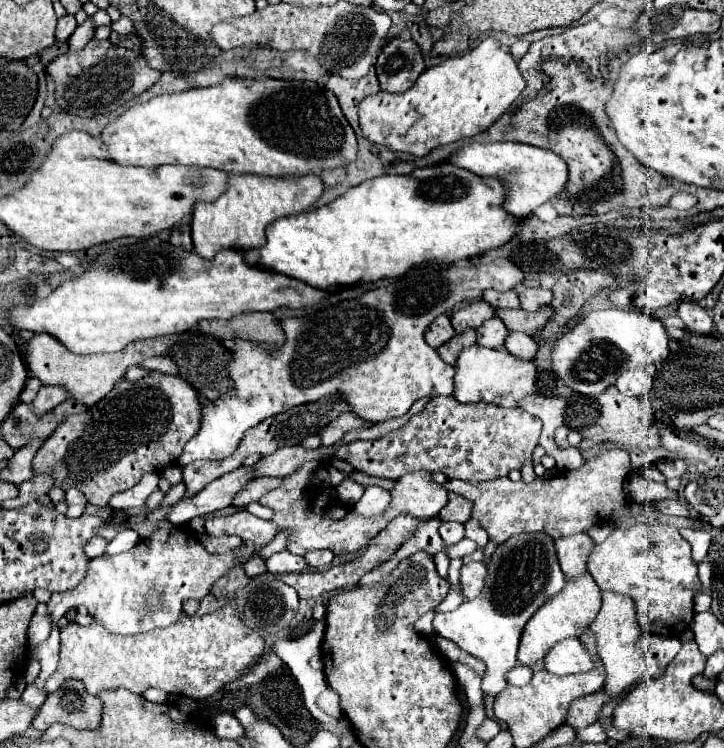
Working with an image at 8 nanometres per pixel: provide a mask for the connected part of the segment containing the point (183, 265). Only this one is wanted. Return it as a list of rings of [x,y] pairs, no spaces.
[[[150,237],[134,245],[122,245],[120,249],[106,249],[96,257],[94,263],[90,263],[90,269],[84,275],[62,283],[46,299],[40,299],[28,307],[14,307],[10,323],[34,333],[50,333],[72,353],[118,353],[134,341],[186,333],[200,319],[230,319],[240,313],[274,311],[280,307],[314,307],[326,297],[328,291],[310,287],[308,283],[286,277],[282,273],[272,273],[262,267],[248,265],[242,251],[222,249],[212,259],[202,259],[194,251],[188,253],[168,241]]]

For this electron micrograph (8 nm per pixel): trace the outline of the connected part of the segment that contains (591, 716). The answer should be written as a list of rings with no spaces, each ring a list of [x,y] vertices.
[[[600,689],[596,693],[574,699],[568,709],[568,715],[566,715],[566,725],[570,725],[572,729],[584,729],[584,727],[592,725],[598,719],[602,705],[606,701],[608,701],[606,689]]]

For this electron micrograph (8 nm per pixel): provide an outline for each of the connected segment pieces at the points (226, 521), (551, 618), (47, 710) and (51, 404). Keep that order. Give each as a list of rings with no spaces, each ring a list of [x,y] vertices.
[[[240,511],[230,517],[208,519],[206,533],[214,535],[214,537],[238,535],[242,541],[254,543],[256,551],[260,551],[262,547],[266,547],[274,539],[274,535],[278,533],[278,527],[272,521],[264,521],[248,511]]]
[[[584,573],[584,577],[578,577],[576,581],[568,581],[566,587],[556,597],[550,597],[550,601],[544,603],[528,621],[524,635],[520,639],[518,663],[530,667],[538,665],[558,641],[566,637],[578,637],[582,629],[596,619],[596,613],[600,611],[600,601],[602,601],[600,589],[590,573]]]
[[[64,681],[58,691],[46,697],[38,715],[32,719],[32,729],[46,731],[52,723],[64,723],[74,729],[96,729],[100,713],[100,699],[90,695],[82,681]]]
[[[42,385],[36,399],[32,401],[34,405],[34,413],[44,415],[50,409],[54,409],[58,403],[62,403],[68,397],[68,391],[60,385]]]

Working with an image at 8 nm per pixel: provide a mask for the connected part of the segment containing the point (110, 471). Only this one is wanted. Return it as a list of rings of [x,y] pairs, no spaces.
[[[154,371],[150,377],[140,379],[138,383],[120,381],[108,397],[98,401],[94,407],[90,407],[86,413],[68,417],[56,431],[52,439],[46,439],[42,447],[38,449],[32,469],[34,475],[44,473],[54,479],[54,485],[68,491],[70,487],[76,487],[84,493],[90,505],[104,507],[108,505],[108,499],[118,493],[132,489],[144,473],[162,473],[164,469],[172,467],[184,445],[198,433],[202,423],[202,403],[196,393],[182,377],[172,377],[166,373]]]

